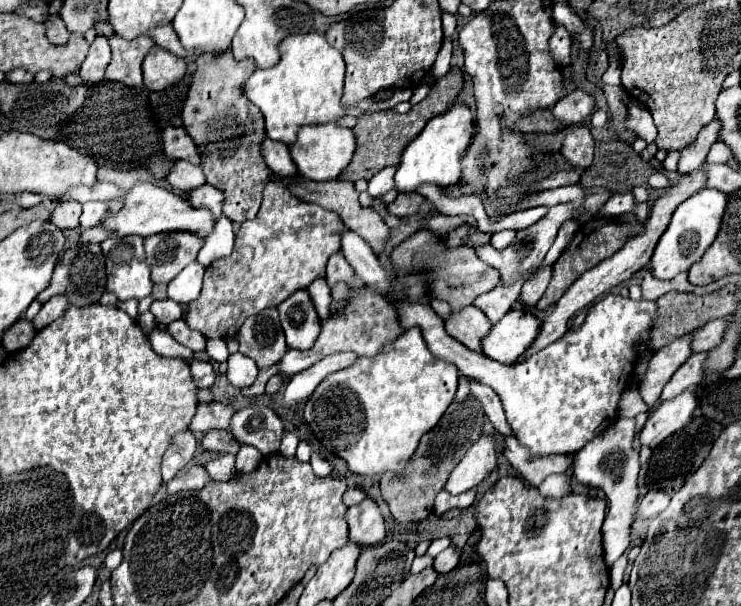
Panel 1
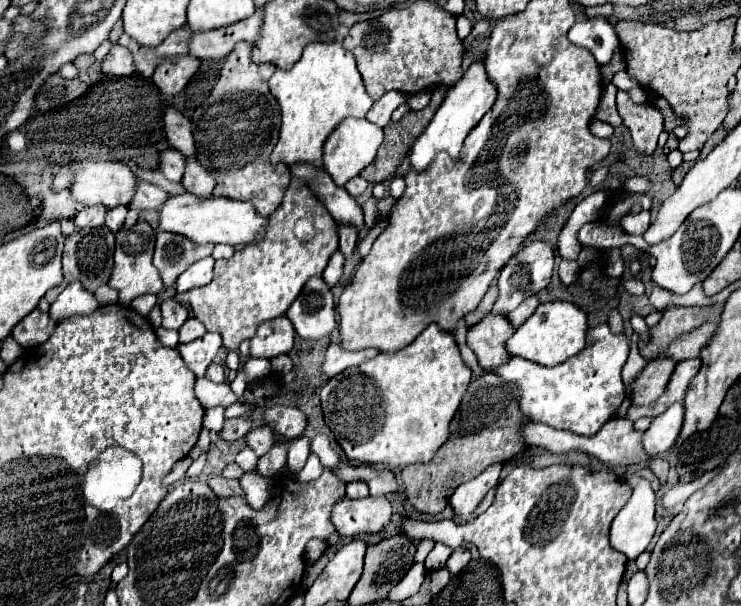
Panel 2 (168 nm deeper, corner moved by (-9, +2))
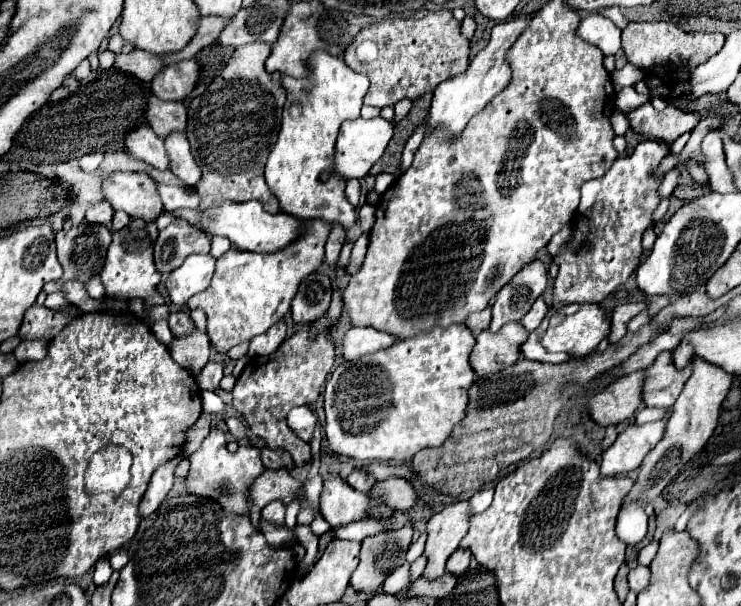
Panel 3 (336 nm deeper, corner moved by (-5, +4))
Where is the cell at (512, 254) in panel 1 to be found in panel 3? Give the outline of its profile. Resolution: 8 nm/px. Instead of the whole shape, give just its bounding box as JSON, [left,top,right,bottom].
[490,259,548,331]

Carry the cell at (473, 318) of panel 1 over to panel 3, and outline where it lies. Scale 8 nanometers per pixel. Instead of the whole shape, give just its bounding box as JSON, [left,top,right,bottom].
[470,323,528,375]

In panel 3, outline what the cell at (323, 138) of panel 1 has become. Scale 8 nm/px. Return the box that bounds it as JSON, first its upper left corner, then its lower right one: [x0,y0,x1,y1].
[334,117,394,179]

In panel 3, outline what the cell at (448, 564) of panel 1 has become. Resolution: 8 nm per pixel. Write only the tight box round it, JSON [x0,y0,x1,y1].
[446,549,472,575]

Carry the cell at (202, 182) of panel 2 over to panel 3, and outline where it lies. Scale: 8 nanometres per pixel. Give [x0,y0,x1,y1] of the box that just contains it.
[166,133,200,187]

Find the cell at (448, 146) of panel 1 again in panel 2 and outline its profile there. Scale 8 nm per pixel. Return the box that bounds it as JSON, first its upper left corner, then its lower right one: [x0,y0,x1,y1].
[410,59,498,171]

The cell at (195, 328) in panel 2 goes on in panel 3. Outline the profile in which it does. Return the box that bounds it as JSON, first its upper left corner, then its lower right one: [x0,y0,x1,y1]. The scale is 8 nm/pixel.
[168,329,210,375]

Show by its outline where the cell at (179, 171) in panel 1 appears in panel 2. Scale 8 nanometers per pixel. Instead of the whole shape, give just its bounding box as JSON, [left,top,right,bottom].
[160,149,184,181]

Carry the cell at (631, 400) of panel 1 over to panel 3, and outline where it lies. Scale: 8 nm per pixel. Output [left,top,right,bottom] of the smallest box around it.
[644,351,692,409]

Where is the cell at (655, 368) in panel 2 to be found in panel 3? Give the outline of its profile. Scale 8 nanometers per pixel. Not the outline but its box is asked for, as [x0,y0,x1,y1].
[590,371,646,425]

